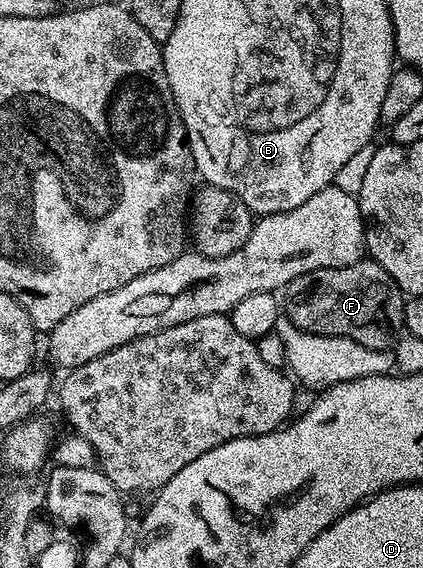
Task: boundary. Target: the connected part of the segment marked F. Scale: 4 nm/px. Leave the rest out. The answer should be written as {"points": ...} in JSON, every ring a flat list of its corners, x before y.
{"points":[[360,259,356,265,346,265,336,269,315,269,311,273,301,275,287,284,285,296,282,298,282,312,301,331,316,333,317,335,333,335,334,337,348,337,361,347,394,350,397,339,405,332,403,324,403,306,405,294,397,287,397,283,375,261]]}

